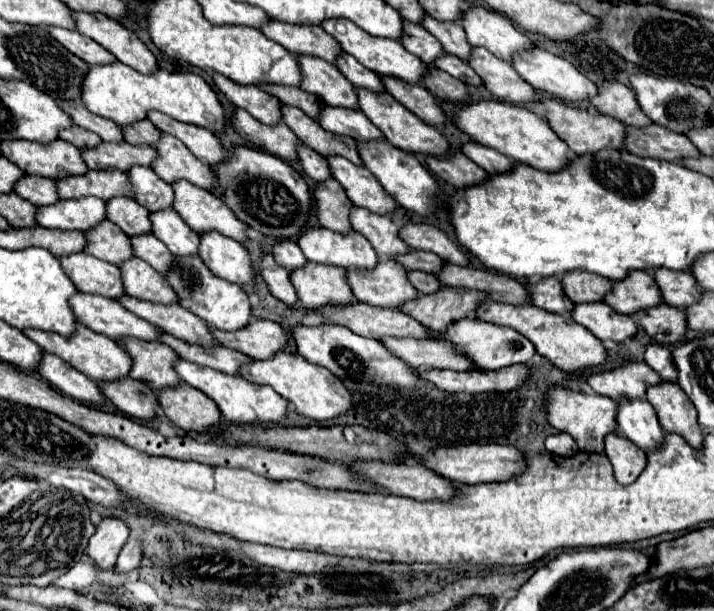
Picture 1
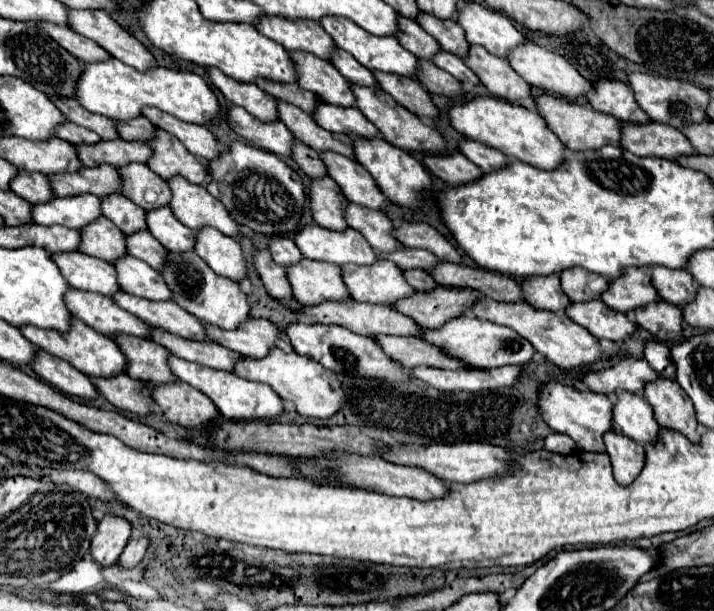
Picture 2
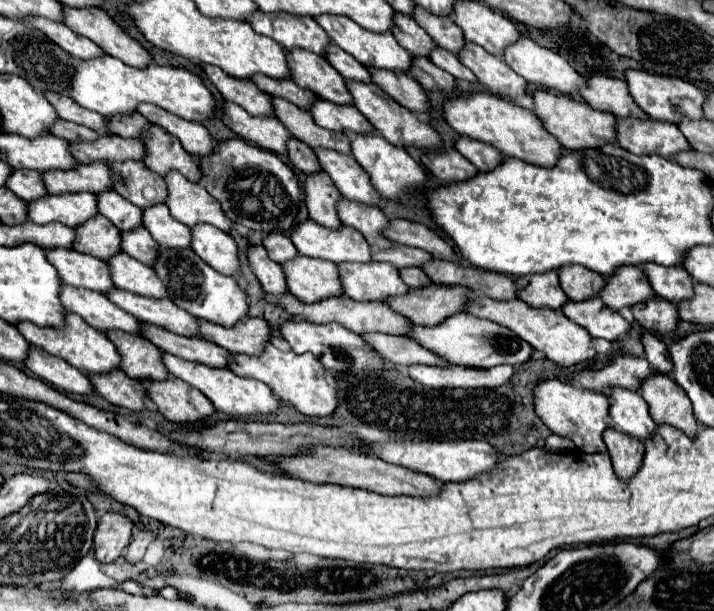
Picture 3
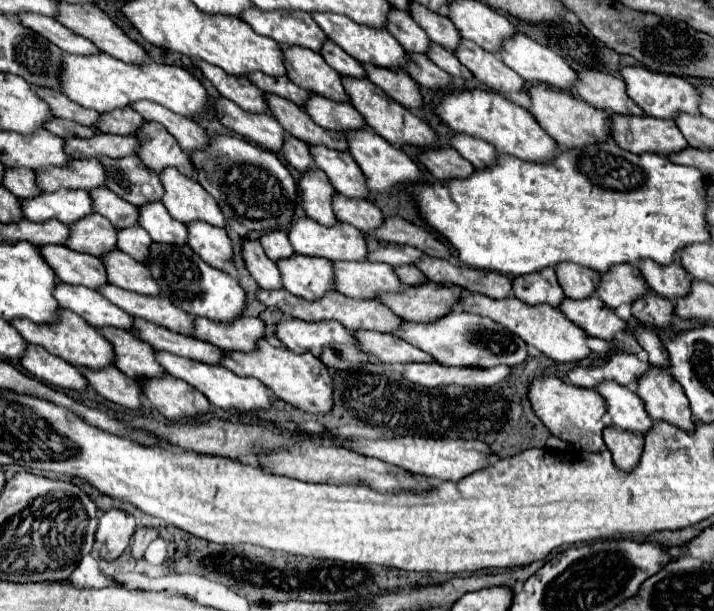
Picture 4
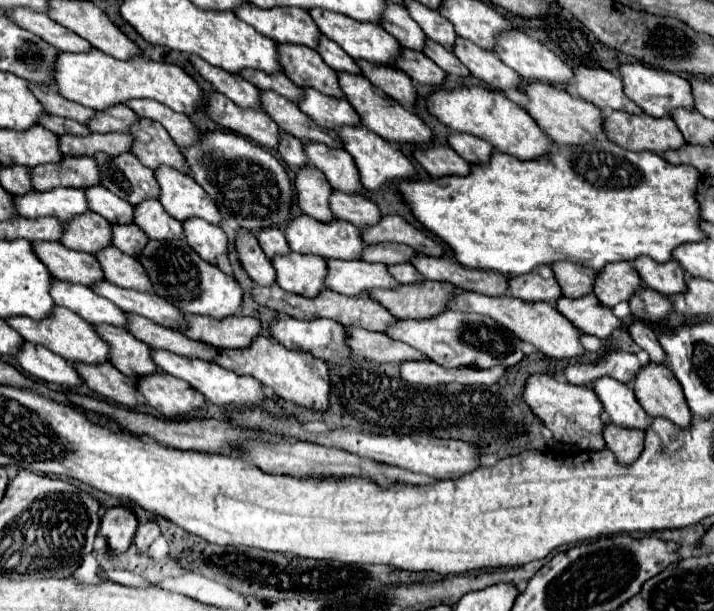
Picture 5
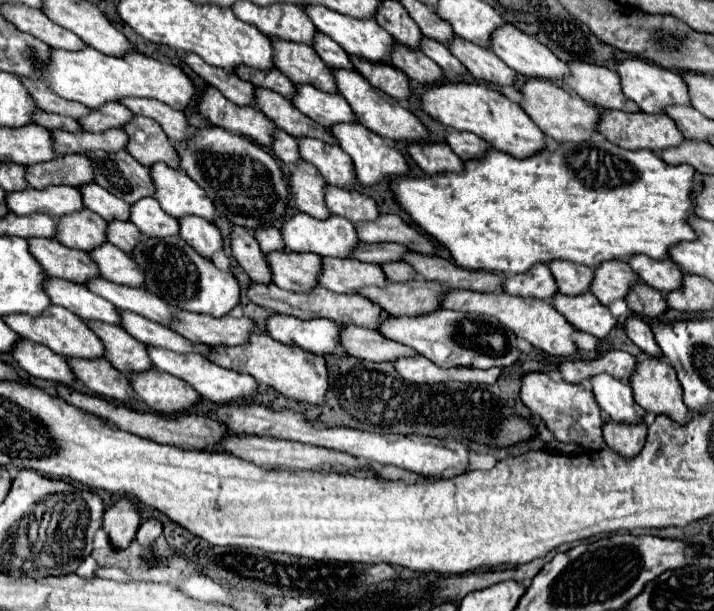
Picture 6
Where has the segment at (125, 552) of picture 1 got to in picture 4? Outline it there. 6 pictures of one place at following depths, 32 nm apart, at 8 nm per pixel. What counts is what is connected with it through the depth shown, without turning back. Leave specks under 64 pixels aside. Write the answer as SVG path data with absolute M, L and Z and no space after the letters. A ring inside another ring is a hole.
M152 526L138 528L136 534L134 534L134 538L132 538L132 544L128 548L130 550L130 556L132 558L142 558L144 552L146 552L146 548L148 548L148 544L152 540L156 540L156 538L158 538L158 530L156 528L152 528Z

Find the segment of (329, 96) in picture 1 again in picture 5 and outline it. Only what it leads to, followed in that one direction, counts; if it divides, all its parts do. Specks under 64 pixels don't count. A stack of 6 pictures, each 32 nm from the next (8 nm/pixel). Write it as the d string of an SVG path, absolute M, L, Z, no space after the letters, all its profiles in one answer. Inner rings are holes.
M294 44L280 46L280 64L284 64L284 74L300 88L314 88L326 96L344 98L338 84L338 74L324 64L322 56L312 48L300 48Z

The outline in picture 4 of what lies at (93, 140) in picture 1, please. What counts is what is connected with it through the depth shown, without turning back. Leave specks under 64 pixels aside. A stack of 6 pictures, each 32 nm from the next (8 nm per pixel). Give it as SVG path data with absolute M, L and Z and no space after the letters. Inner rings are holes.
M52 118L50 124L48 124L48 130L60 138L92 138L96 136L96 132L92 128L86 128L86 126L80 126L76 122L68 122L68 120L62 120L62 118Z

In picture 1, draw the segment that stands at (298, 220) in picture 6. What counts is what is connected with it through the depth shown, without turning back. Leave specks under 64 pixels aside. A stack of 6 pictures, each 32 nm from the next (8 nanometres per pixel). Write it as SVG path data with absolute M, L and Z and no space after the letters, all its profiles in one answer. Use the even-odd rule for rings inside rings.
M314 228L306 230L298 238L298 246L304 256L316 264L372 270L380 262L372 244L368 244L368 240L364 240L358 232L344 236L328 228Z

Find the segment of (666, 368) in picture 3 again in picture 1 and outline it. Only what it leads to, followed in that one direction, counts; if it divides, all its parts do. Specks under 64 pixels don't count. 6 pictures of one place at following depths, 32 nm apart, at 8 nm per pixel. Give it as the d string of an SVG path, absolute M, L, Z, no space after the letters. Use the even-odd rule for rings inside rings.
M650 344L646 348L646 364L658 372L658 376L666 382L676 382L678 380L678 372L674 368L674 360L670 354L670 348L660 346L660 344Z

